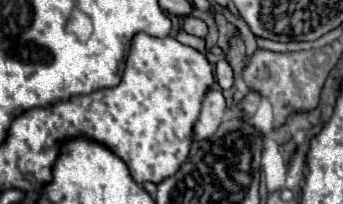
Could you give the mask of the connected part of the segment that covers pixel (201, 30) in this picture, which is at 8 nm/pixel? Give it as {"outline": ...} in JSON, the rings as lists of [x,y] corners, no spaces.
{"outline":[[[187,19],[183,29],[185,29],[189,35],[195,35],[195,37],[205,37],[205,35],[207,35],[207,25],[205,25],[201,19]]]}

